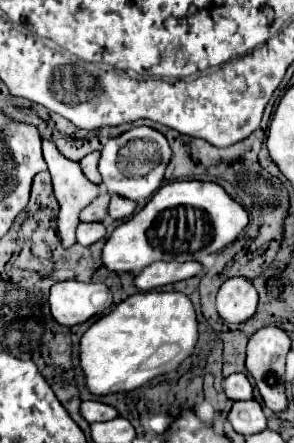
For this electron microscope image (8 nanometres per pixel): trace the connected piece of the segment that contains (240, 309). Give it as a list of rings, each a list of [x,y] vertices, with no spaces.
[[[232,277],[228,279],[216,295],[218,315],[228,323],[248,321],[258,307],[258,291],[252,285],[252,279]]]

